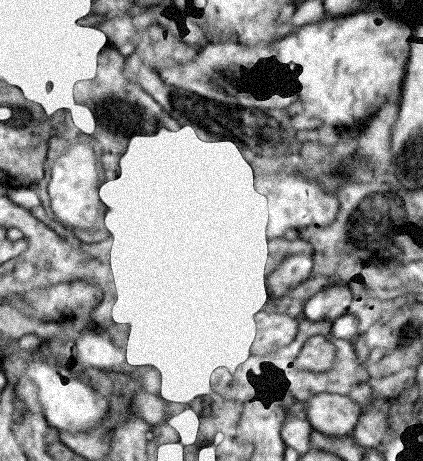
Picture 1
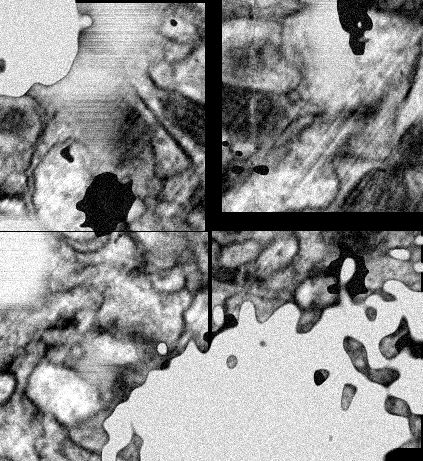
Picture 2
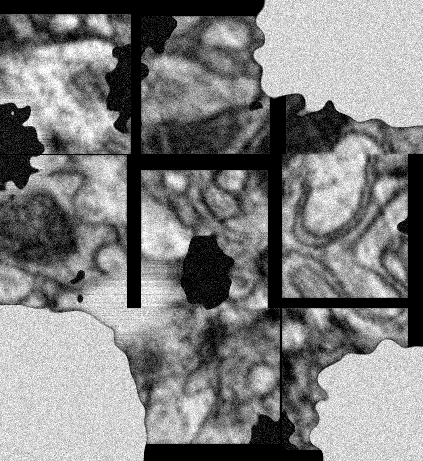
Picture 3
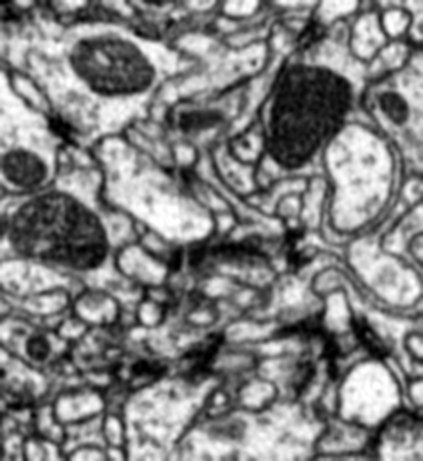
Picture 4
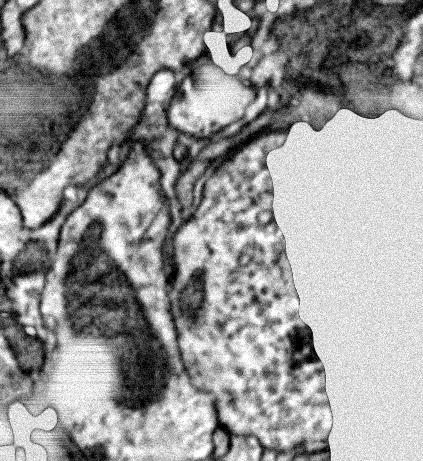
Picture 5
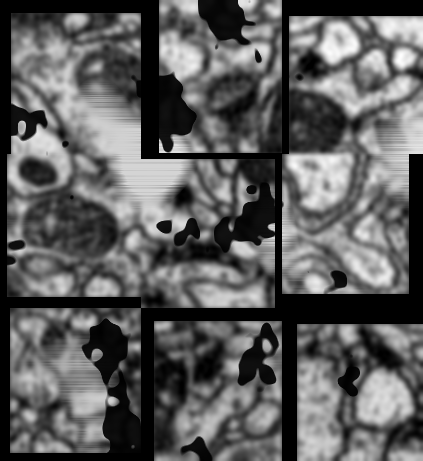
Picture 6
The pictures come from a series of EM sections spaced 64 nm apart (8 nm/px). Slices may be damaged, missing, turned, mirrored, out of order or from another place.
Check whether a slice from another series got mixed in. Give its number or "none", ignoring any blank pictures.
5

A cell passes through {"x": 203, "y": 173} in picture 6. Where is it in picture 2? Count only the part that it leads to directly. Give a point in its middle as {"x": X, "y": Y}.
{"x": 180, "y": 189}

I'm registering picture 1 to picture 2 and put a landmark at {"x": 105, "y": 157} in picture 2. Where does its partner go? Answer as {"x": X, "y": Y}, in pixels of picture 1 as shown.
{"x": 114, "y": 148}

